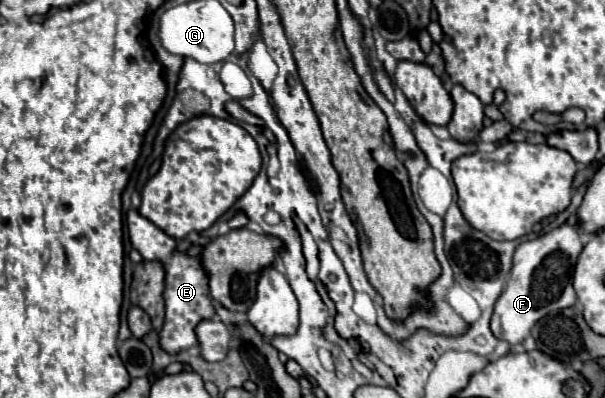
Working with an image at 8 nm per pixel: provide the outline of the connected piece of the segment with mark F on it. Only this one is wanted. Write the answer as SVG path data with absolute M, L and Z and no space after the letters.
M564 222L562 226L534 240L526 240L518 244L506 290L498 298L492 320L490 320L490 328L496 338L516 346L530 334L530 328L548 312L562 310L576 302L572 274L574 274L574 262L578 260L578 254L582 252L580 236L582 236L582 230L578 222L574 224Z

